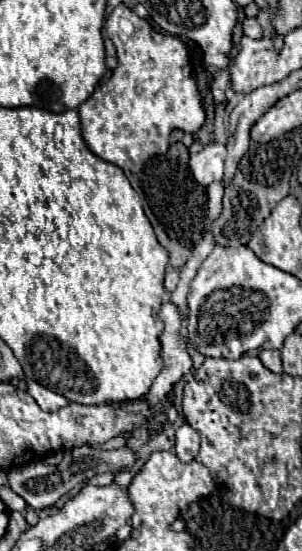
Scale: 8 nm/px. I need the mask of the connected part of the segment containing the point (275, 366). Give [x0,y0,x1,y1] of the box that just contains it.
[258,350,282,374]

